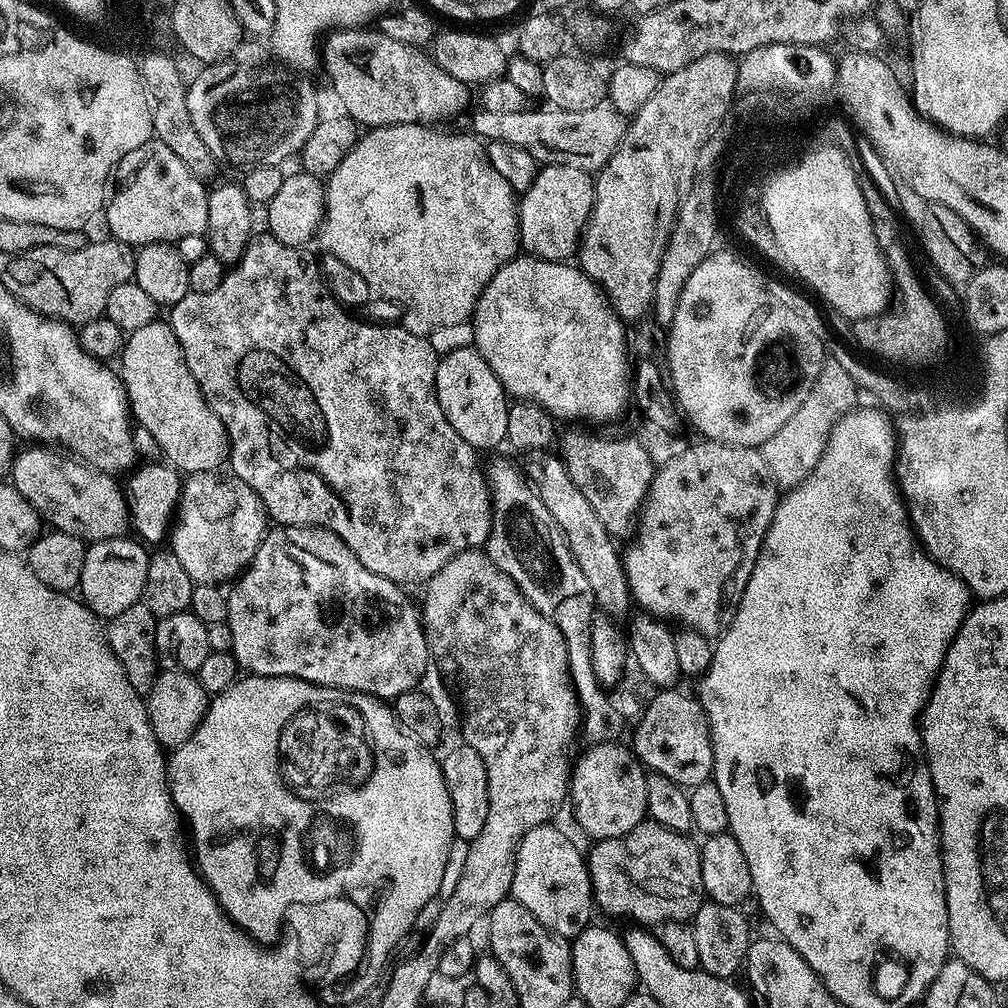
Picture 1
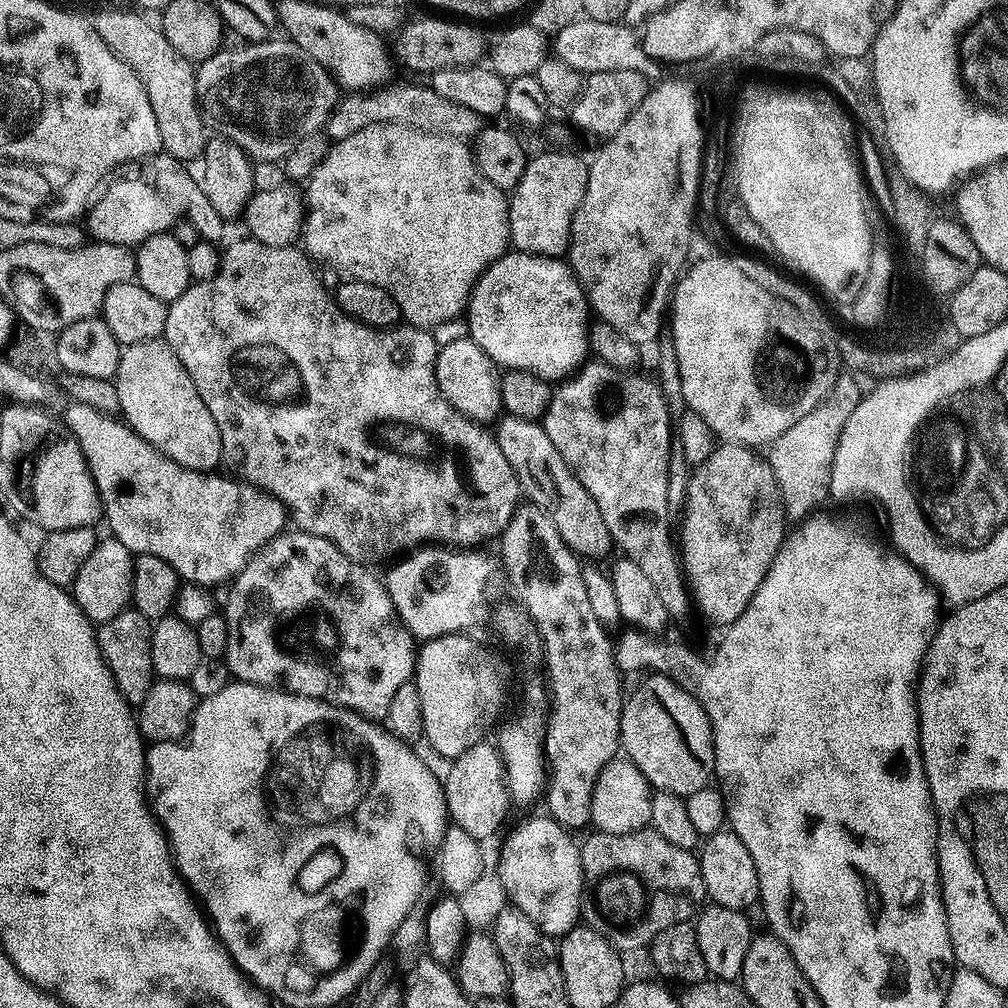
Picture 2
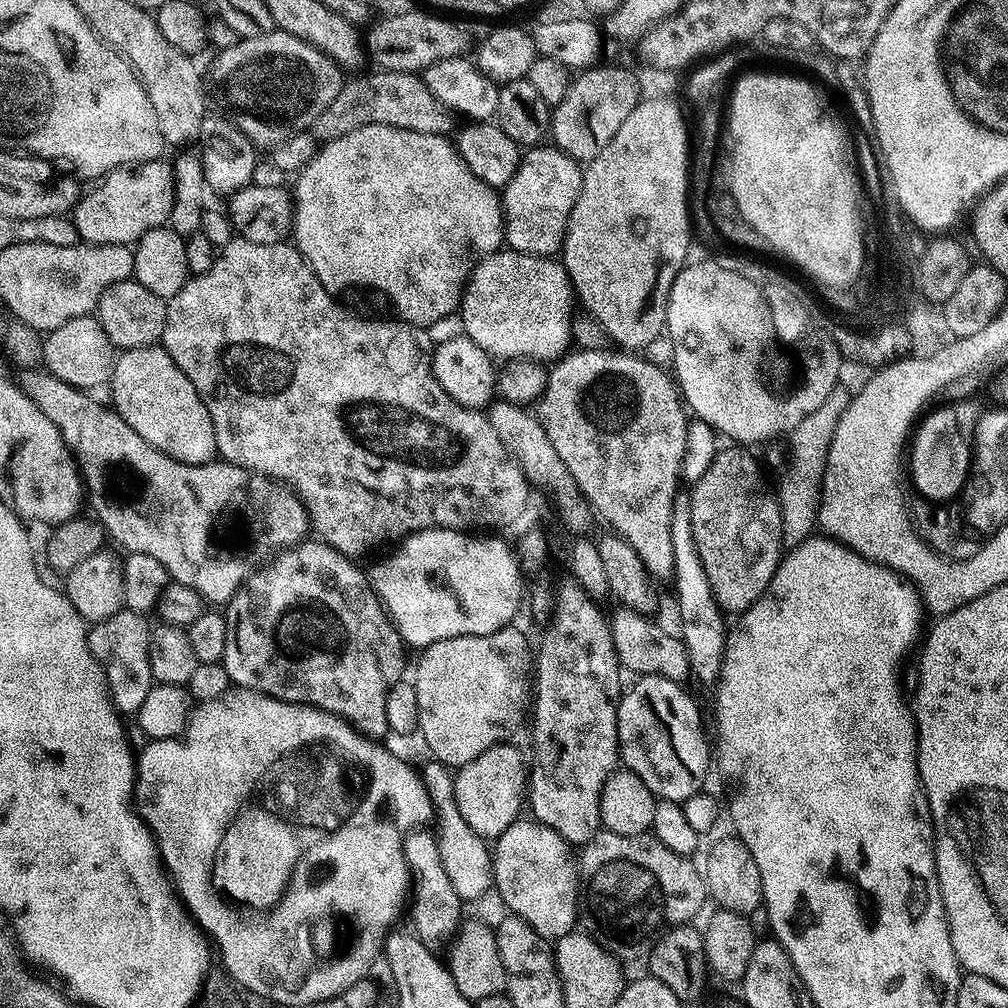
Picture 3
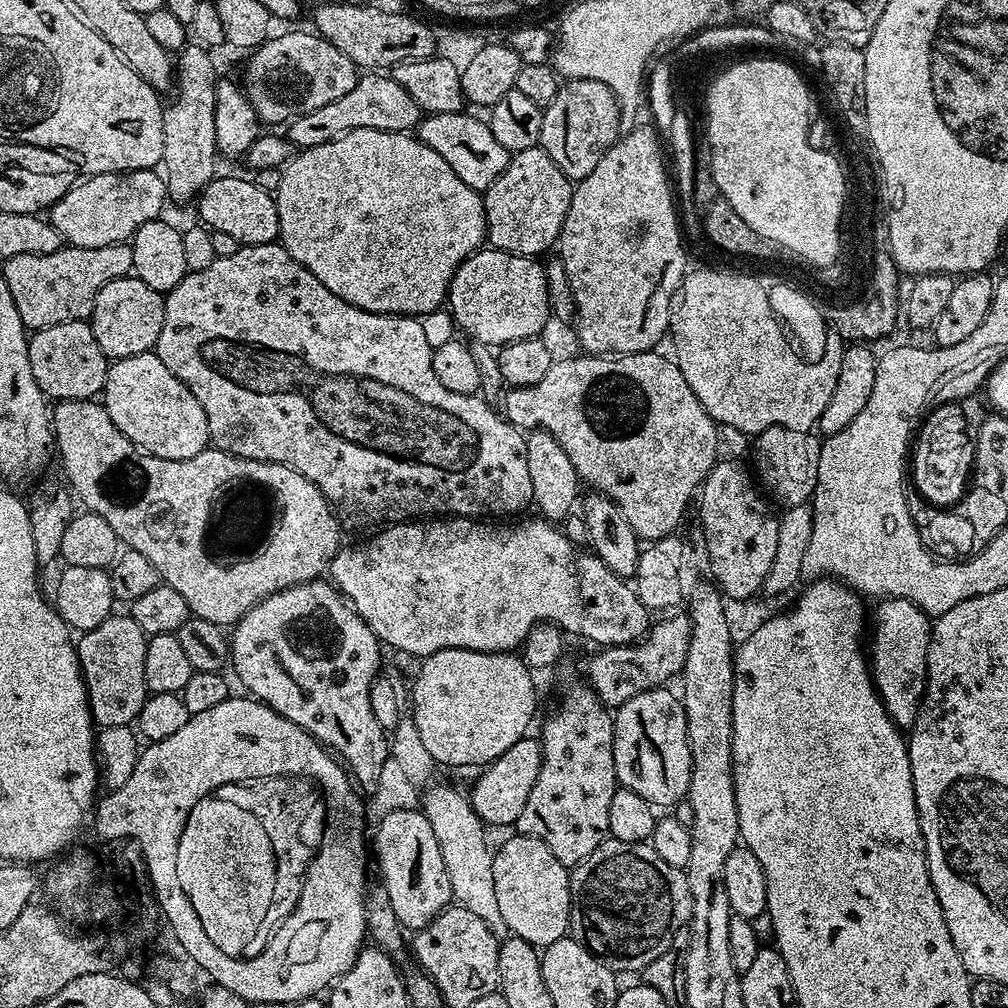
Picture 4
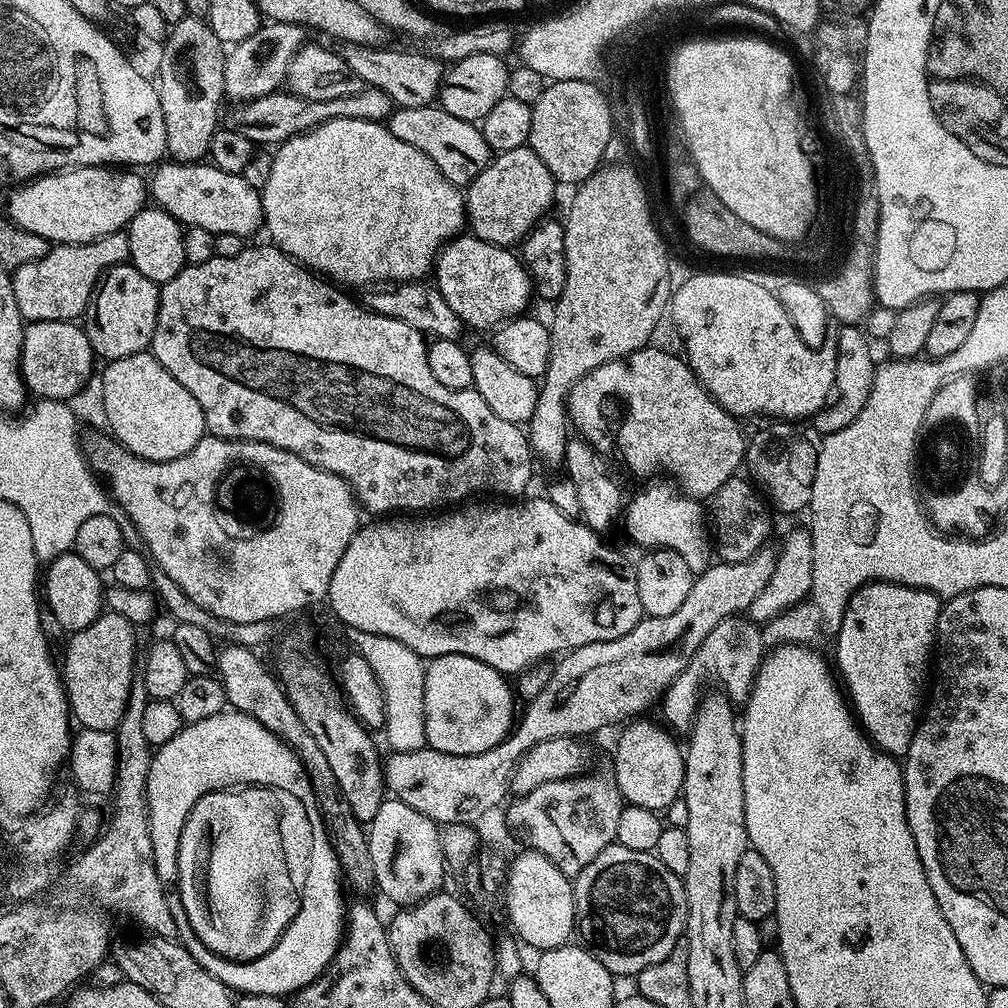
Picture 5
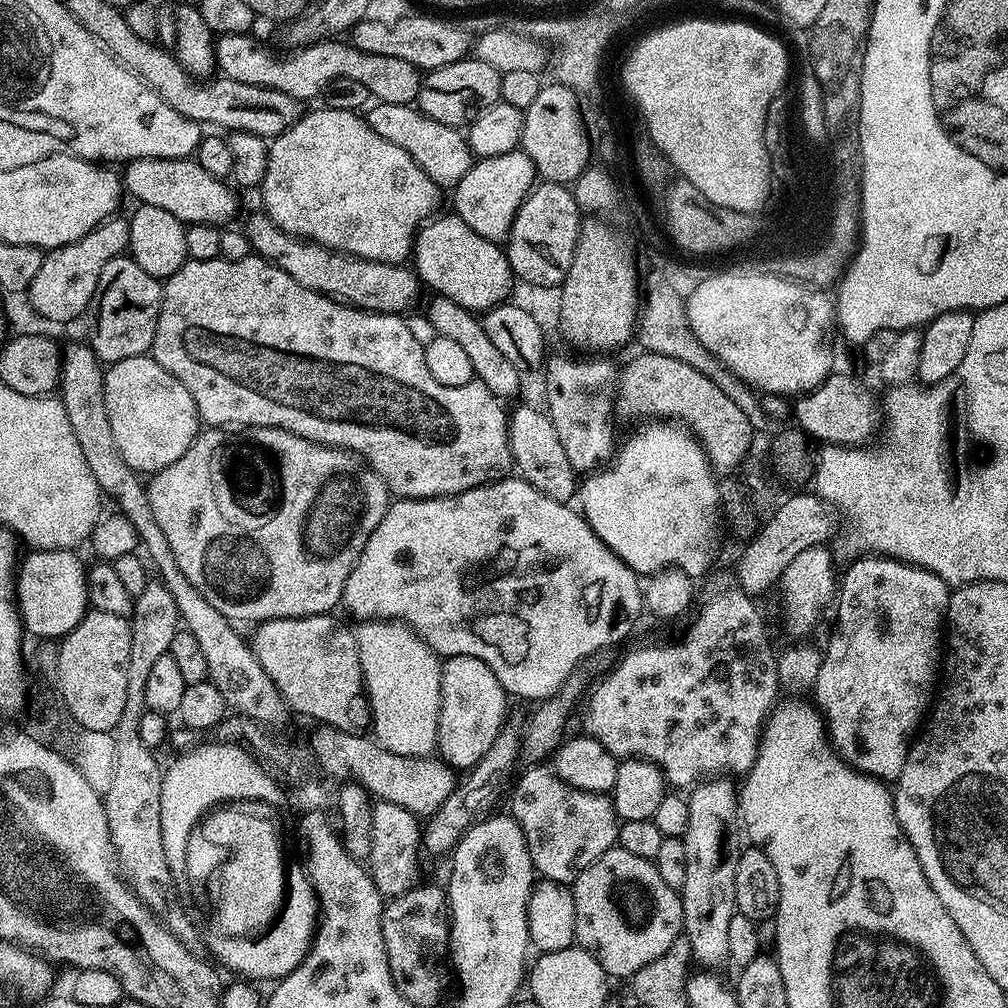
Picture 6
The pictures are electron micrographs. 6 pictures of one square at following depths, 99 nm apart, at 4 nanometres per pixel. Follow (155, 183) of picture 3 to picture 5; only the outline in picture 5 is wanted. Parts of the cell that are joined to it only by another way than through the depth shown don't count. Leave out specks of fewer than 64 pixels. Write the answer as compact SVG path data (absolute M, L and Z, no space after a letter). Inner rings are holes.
M116 166L65 168L21 183L8 200L6 215L13 224L38 234L53 245L89 244L106 234L127 229L134 214L146 206L150 193L145 177Z

